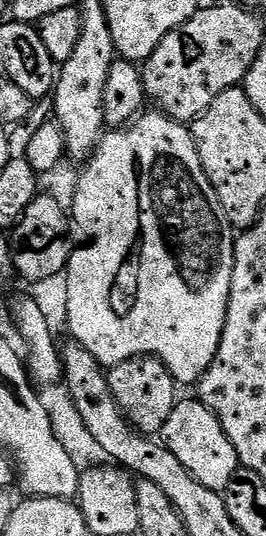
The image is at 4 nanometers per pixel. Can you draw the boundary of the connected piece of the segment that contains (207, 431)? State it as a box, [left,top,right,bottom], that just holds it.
[162,401,241,492]

